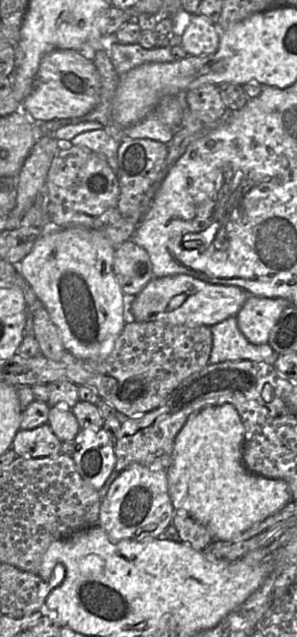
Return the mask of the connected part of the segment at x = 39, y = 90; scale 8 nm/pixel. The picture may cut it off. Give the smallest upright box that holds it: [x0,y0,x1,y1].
[20,50,100,121]

